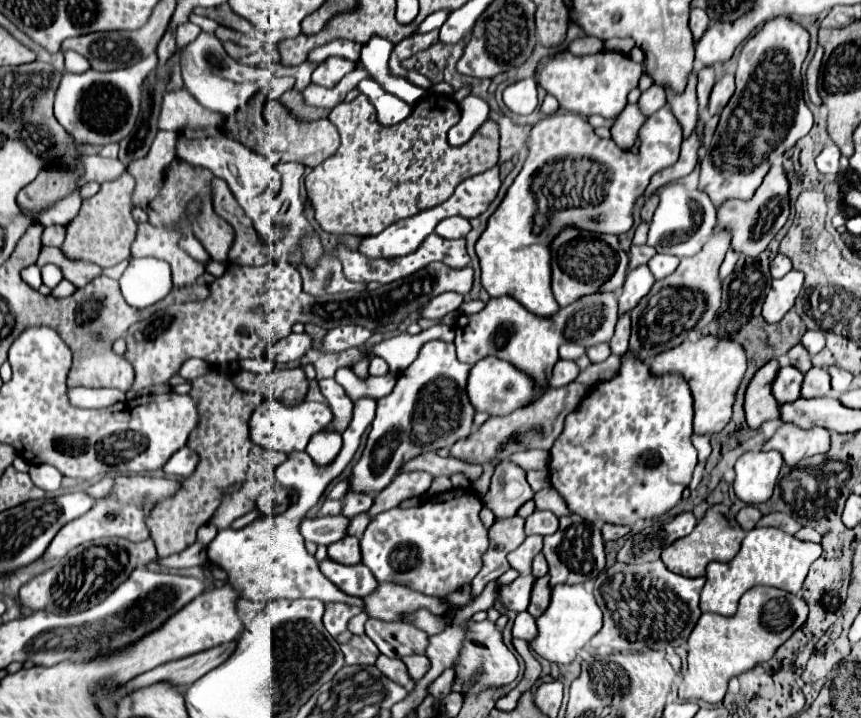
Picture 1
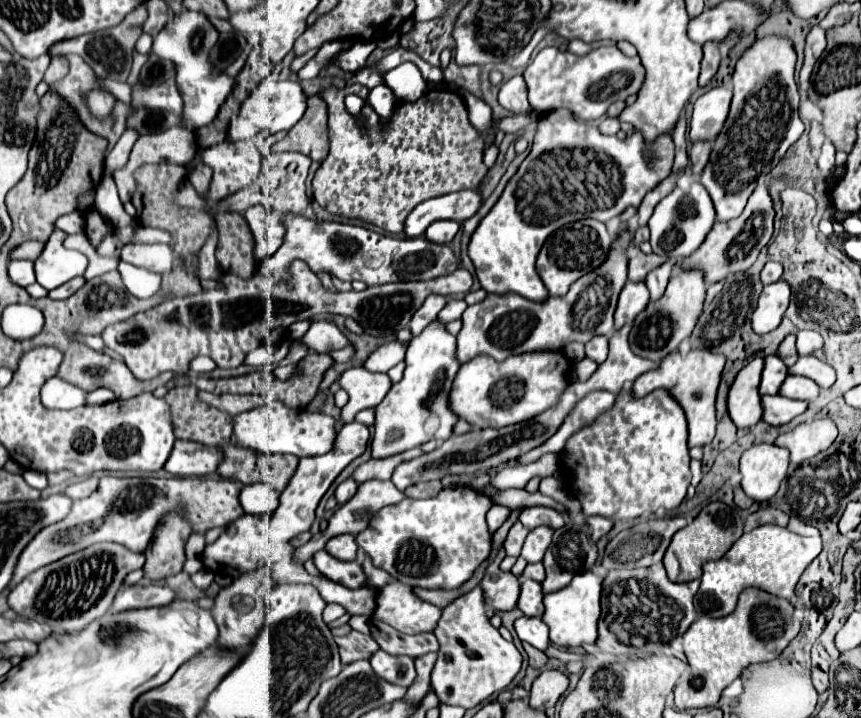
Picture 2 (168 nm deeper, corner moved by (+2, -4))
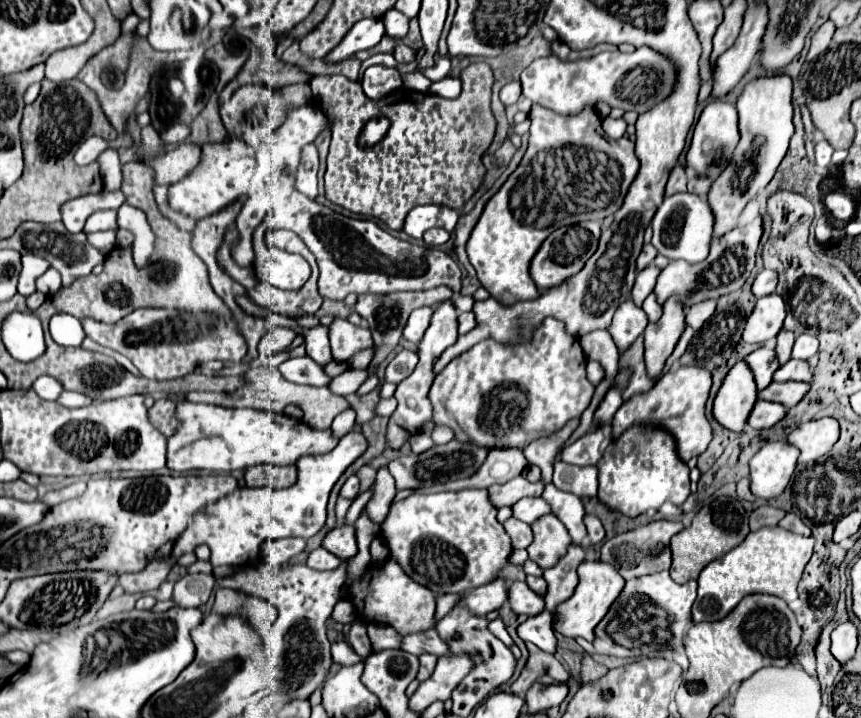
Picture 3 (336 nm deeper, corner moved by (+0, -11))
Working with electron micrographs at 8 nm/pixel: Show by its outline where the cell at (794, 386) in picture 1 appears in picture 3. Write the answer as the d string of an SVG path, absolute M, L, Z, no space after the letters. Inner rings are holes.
M758 348L750 356L746 356L746 364L754 372L758 390L764 390L766 384L772 382L772 376L774 376L774 372L780 366L778 364L778 358L776 358L776 352L770 350L770 348Z

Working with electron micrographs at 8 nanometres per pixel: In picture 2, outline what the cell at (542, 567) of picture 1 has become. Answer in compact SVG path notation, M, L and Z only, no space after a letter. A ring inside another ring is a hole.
M530 563L530 565L526 565L522 577L524 579L534 579L534 581L542 583L544 581L544 565L542 563Z

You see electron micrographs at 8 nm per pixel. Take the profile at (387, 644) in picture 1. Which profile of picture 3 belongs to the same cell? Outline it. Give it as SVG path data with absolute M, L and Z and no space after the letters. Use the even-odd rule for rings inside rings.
M434 628L430 632L418 632L418 634L410 634L402 638L400 650L420 656L420 654L436 654L442 656L446 654L446 644L442 644L442 640L438 640L438 634L434 632Z

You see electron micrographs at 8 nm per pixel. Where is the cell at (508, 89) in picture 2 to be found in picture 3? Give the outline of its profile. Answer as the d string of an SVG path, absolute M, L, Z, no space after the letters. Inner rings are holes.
M508 82L508 84L500 90L500 100L502 100L502 104L504 104L504 106L514 104L514 102L520 98L520 92L522 92L520 82Z

